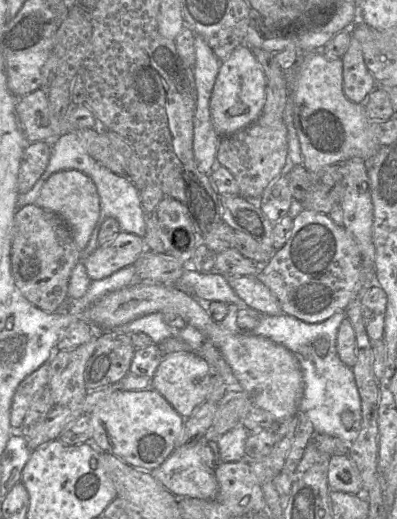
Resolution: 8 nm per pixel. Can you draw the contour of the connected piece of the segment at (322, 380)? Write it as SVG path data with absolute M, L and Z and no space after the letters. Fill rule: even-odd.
M336 312L323 322L310 324L284 313L261 315L258 326L247 334L262 336L287 348L298 360L303 376L303 394L299 413L304 413L312 422L316 433L326 434L351 444L361 427L361 401L352 369L345 365L336 352L338 327L345 318L344 312ZM323 351L324 355L319 353ZM344 411L353 413L353 426L346 429L341 421Z

